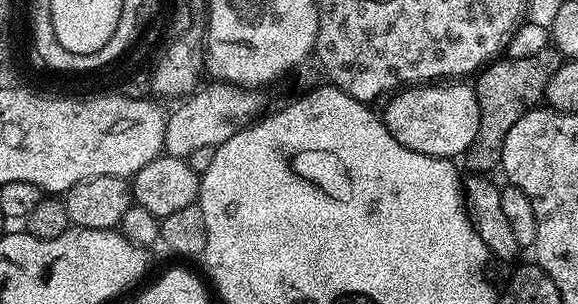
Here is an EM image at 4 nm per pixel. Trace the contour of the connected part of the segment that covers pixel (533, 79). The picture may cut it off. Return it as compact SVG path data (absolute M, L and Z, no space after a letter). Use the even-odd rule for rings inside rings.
M549 48L537 52L534 56L497 57L475 75L477 78L476 82L474 81L474 89L480 109L480 123L478 136L474 136L474 144L466 155L469 171L492 172L488 170L495 171L499 167L502 144L506 144L510 128L518 124L518 120L527 110L537 109L545 101L548 85L554 72L558 72L561 61L562 55L554 48Z

